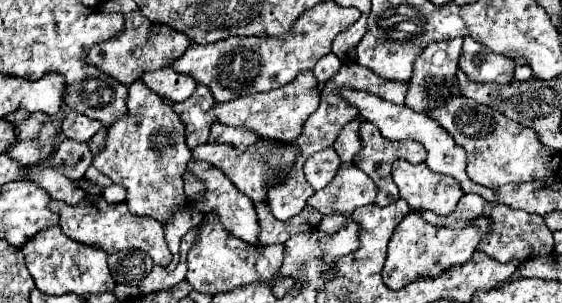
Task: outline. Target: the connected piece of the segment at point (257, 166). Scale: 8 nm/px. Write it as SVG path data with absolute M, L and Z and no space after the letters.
M259 138L247 150L235 150L235 146L211 144L211 142L201 144L193 150L193 160L205 160L205 162L211 162L213 166L217 166L219 170L223 170L225 176L237 186L237 190L241 190L247 198L251 198L253 204L267 200L267 190L271 186L277 186L279 182L283 182L289 176L291 166L295 164L297 156L299 156L297 144L285 144L285 142L267 140L267 138Z

